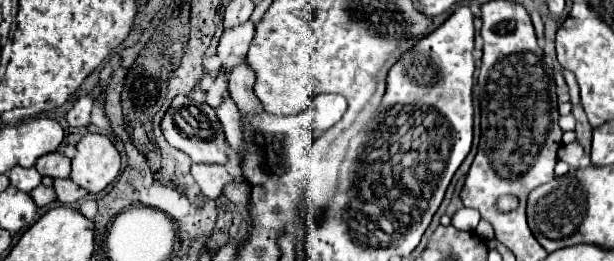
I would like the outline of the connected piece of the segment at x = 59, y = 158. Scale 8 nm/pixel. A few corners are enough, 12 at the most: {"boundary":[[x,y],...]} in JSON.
{"boundary":[[63,153],[39,157],[35,169],[47,177],[67,179],[71,159]]}

